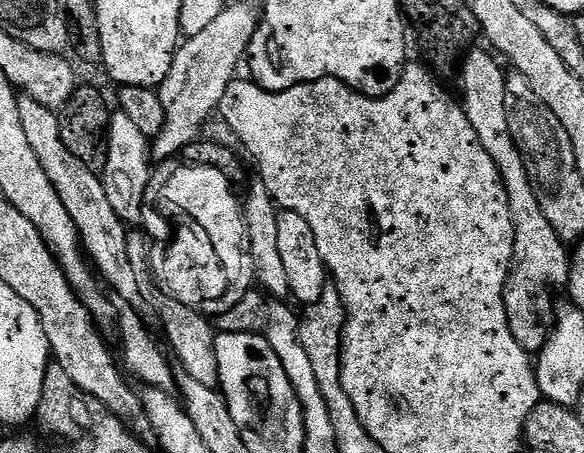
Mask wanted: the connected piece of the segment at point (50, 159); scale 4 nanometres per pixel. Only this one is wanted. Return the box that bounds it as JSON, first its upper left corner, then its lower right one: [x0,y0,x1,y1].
[18,94,147,313]

